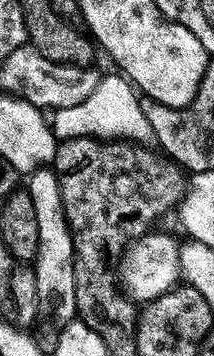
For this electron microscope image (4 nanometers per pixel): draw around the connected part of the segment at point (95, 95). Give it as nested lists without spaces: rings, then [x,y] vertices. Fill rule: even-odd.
[[[113,73],[101,77],[86,101],[77,106],[59,108],[53,113],[50,127],[59,141],[70,137],[93,136],[96,139],[119,139],[142,144],[153,137],[152,127],[141,109],[141,99],[135,87],[123,75]]]

